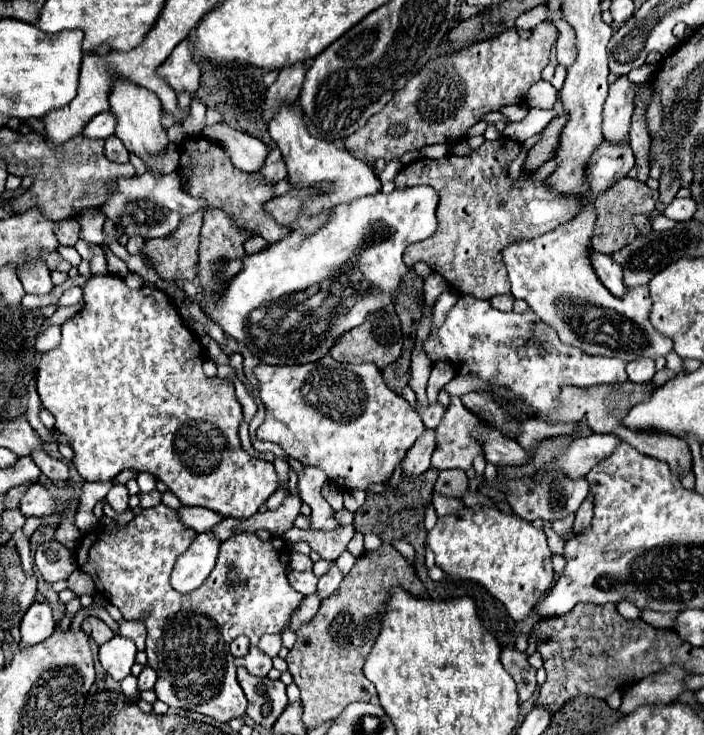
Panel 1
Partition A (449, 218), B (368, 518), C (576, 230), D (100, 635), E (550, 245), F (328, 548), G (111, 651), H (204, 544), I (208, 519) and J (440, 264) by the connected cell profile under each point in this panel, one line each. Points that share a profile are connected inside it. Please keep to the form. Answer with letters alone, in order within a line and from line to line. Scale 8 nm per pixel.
A J
B
C E
D
F
G
H
I

